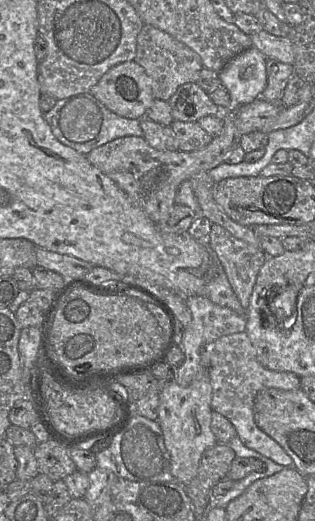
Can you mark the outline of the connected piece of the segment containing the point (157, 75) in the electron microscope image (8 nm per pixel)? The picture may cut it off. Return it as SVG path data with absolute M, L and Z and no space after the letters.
M146 24L137 36L134 61L150 78L154 98L165 101L169 100L181 85L196 82L203 68L202 60L195 51L170 34Z

